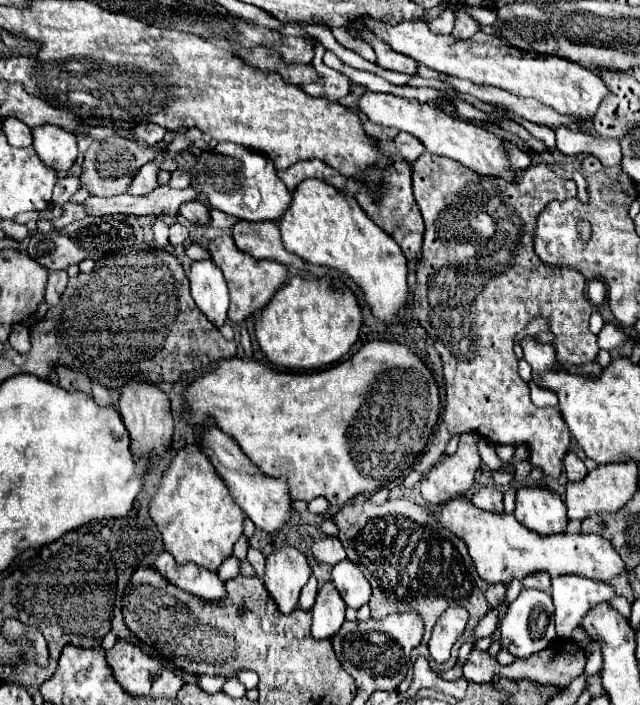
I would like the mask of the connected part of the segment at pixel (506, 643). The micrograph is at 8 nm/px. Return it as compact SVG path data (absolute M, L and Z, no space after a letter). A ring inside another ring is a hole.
M523 589L519 597L507 607L505 617L501 619L499 633L501 633L501 645L517 659L529 659L541 649L547 649L555 639L555 625L553 625L553 603L551 597L545 591L539 589Z

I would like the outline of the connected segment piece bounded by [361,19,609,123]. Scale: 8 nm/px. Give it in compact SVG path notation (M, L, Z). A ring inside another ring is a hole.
M361 19L379 39L391 45L393 51L413 57L419 63L425 63L429 69L439 73L447 73L451 77L467 79L477 85L493 85L505 89L517 97L531 97L541 101L543 105L555 109L561 115L579 117L582 122L592 123L601 105L601 101L609 95L607 85L593 71L575 65L563 57L555 55L539 55L529 51L519 51L515 47L505 45L495 35L487 35L477 31L467 41L457 41L453 35L437 35L431 33L425 21L403 21L397 25Z

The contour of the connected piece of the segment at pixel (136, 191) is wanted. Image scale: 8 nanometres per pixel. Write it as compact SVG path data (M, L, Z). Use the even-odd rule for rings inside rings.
M145 163L133 177L131 185L129 185L129 193L131 195L145 195L149 191L153 191L157 187L157 173L159 173L159 167L157 163Z

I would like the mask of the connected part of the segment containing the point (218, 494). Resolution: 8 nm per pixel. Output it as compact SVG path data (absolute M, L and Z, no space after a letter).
M187 445L177 451L149 503L149 515L163 537L165 551L169 551L177 563L193 561L209 571L217 571L219 565L231 557L233 545L243 533L245 519L245 513L231 499L227 485L197 445Z

